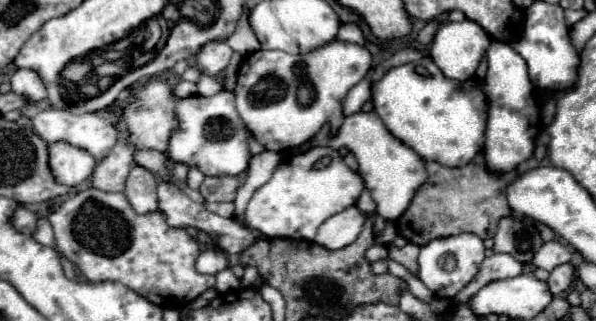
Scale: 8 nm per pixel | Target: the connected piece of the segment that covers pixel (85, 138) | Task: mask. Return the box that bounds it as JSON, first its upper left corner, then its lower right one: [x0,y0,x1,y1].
[32,109,118,161]

